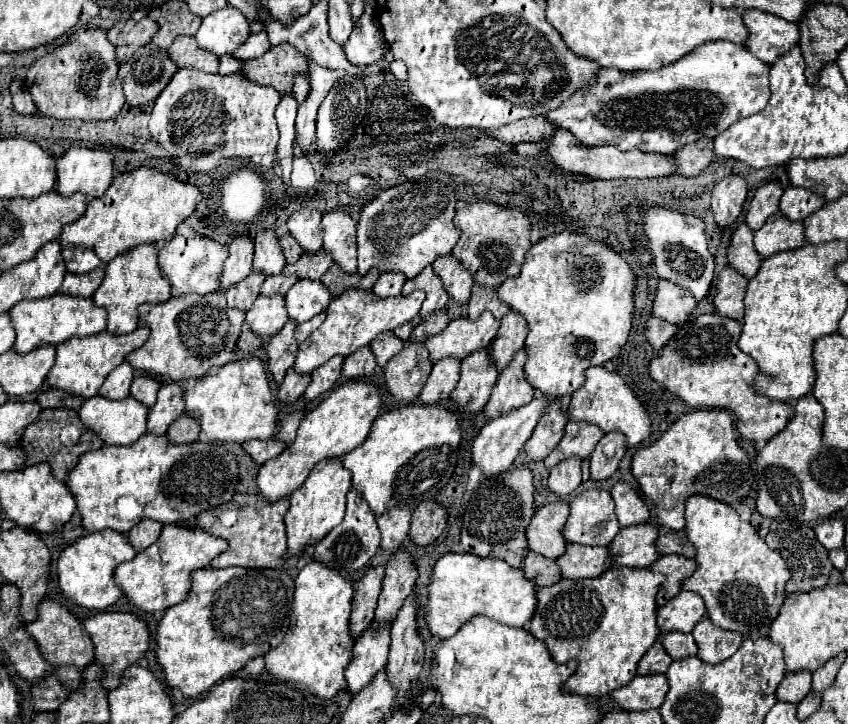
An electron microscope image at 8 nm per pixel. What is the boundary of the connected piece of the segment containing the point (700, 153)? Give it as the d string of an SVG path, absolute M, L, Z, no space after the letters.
M698 140L686 144L672 154L672 160L676 162L676 174L682 176L698 176L712 162L712 158L712 140Z

